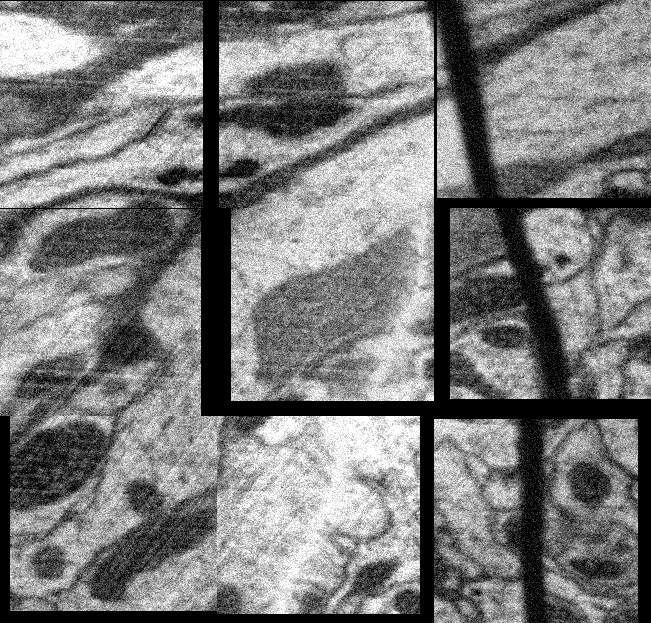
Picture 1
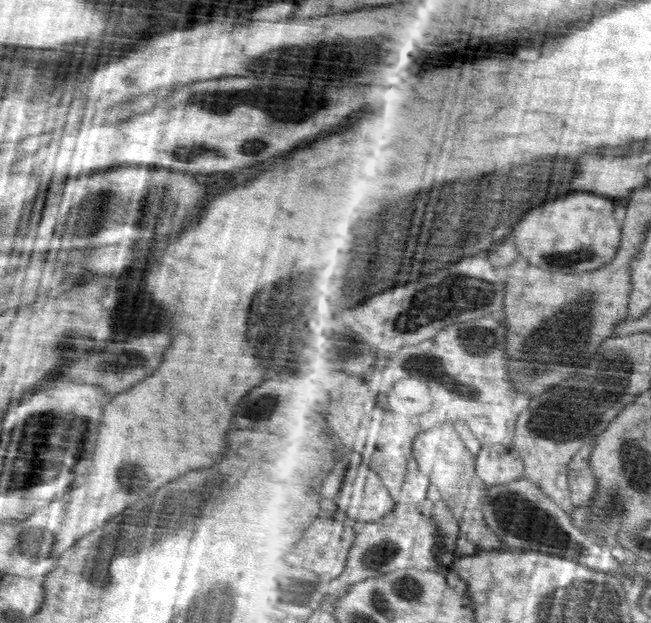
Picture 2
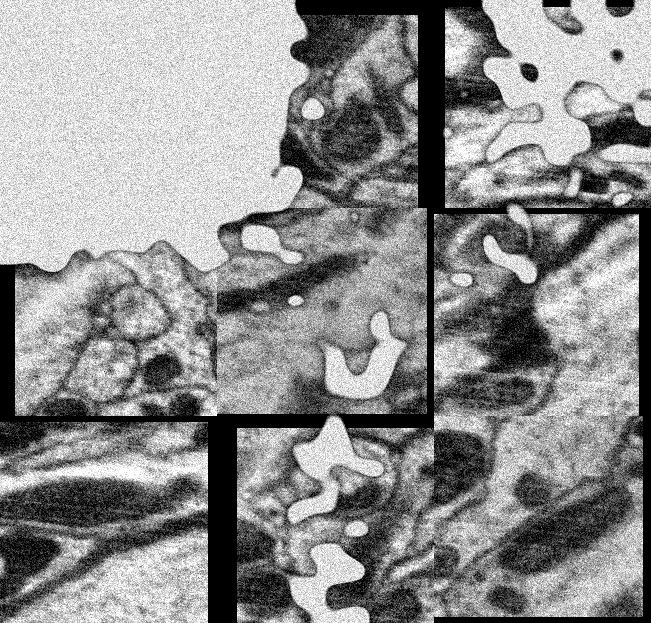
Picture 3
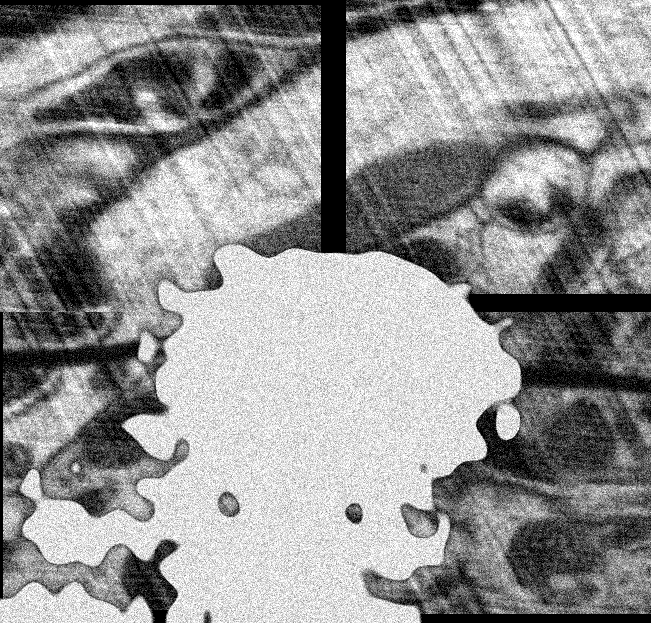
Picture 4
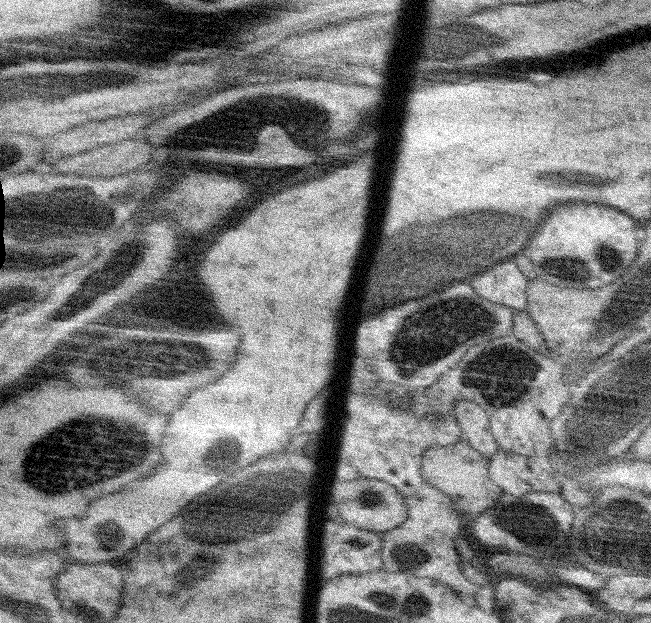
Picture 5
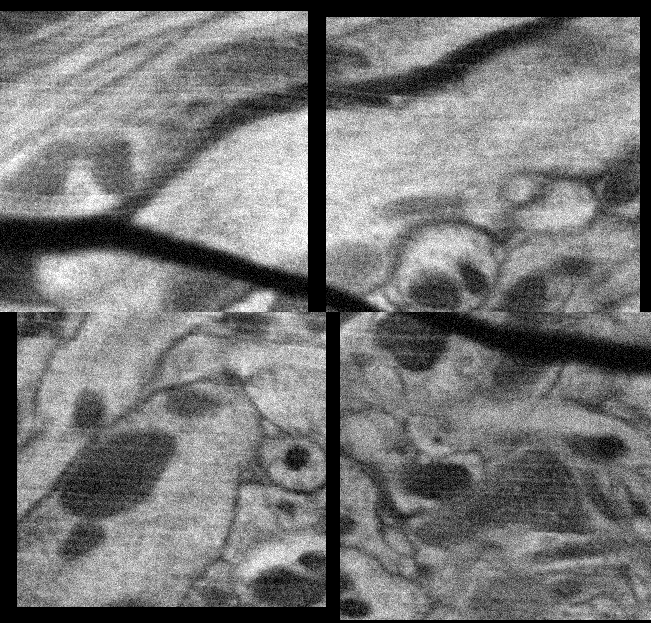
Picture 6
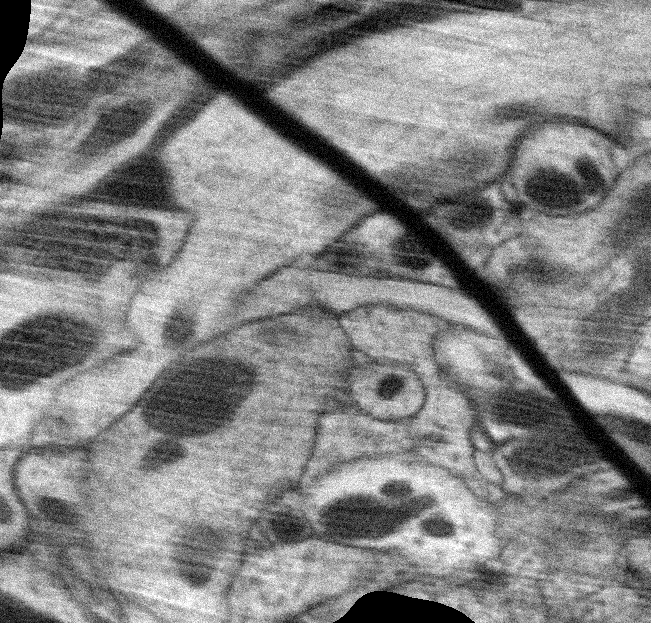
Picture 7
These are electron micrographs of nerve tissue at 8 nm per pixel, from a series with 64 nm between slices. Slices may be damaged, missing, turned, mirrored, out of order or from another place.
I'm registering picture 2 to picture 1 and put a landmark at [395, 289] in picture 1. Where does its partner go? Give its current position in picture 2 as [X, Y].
[382, 263]

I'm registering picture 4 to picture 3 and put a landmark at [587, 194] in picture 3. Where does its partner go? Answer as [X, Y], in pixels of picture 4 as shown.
[126, 127]

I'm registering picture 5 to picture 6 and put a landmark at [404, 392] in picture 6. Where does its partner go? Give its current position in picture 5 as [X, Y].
[490, 428]

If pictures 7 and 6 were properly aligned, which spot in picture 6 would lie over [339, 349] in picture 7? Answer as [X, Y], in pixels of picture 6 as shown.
[247, 416]

